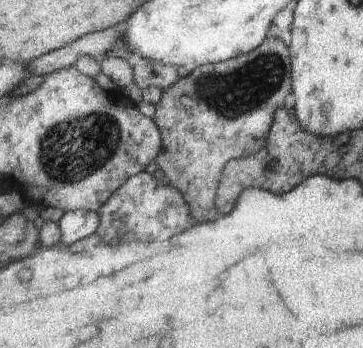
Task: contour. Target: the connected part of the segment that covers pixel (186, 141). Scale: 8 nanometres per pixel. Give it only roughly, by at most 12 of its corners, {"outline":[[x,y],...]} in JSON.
{"outline":[[267,38],[162,91],[169,185],[199,219],[232,159],[268,141],[291,93]]}

